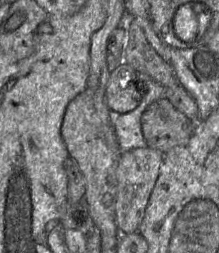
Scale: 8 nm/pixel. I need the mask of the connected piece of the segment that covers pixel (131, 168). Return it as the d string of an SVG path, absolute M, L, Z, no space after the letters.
M151 147L128 150L122 153L116 171L118 181L116 220L121 234L138 231L149 198L158 179L163 156L164 153Z

